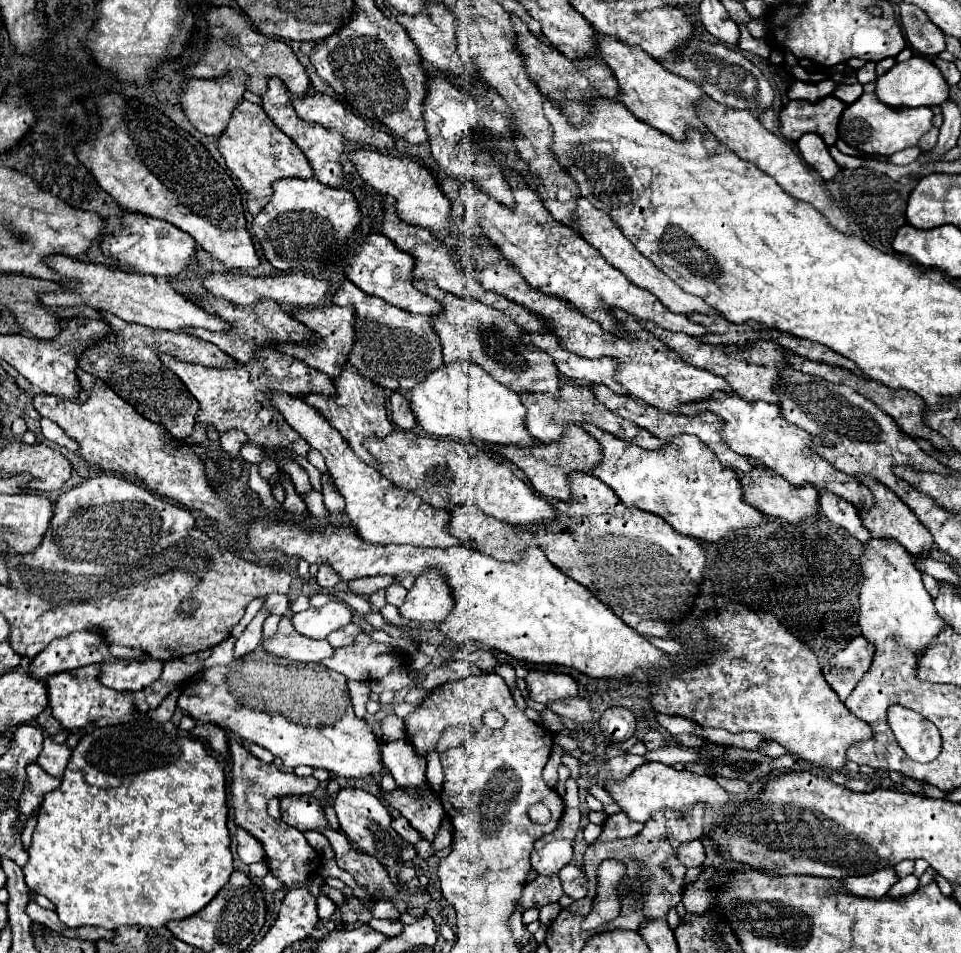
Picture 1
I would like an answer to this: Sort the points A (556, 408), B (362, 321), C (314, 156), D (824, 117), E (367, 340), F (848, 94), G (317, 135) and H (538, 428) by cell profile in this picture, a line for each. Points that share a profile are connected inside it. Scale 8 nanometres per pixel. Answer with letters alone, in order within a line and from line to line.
A H
B E
C G
D
F

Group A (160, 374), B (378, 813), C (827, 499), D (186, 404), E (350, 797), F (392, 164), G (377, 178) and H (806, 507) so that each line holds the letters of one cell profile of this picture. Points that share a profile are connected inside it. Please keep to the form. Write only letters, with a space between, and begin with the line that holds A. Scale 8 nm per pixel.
A D
B E
C
F G
H

